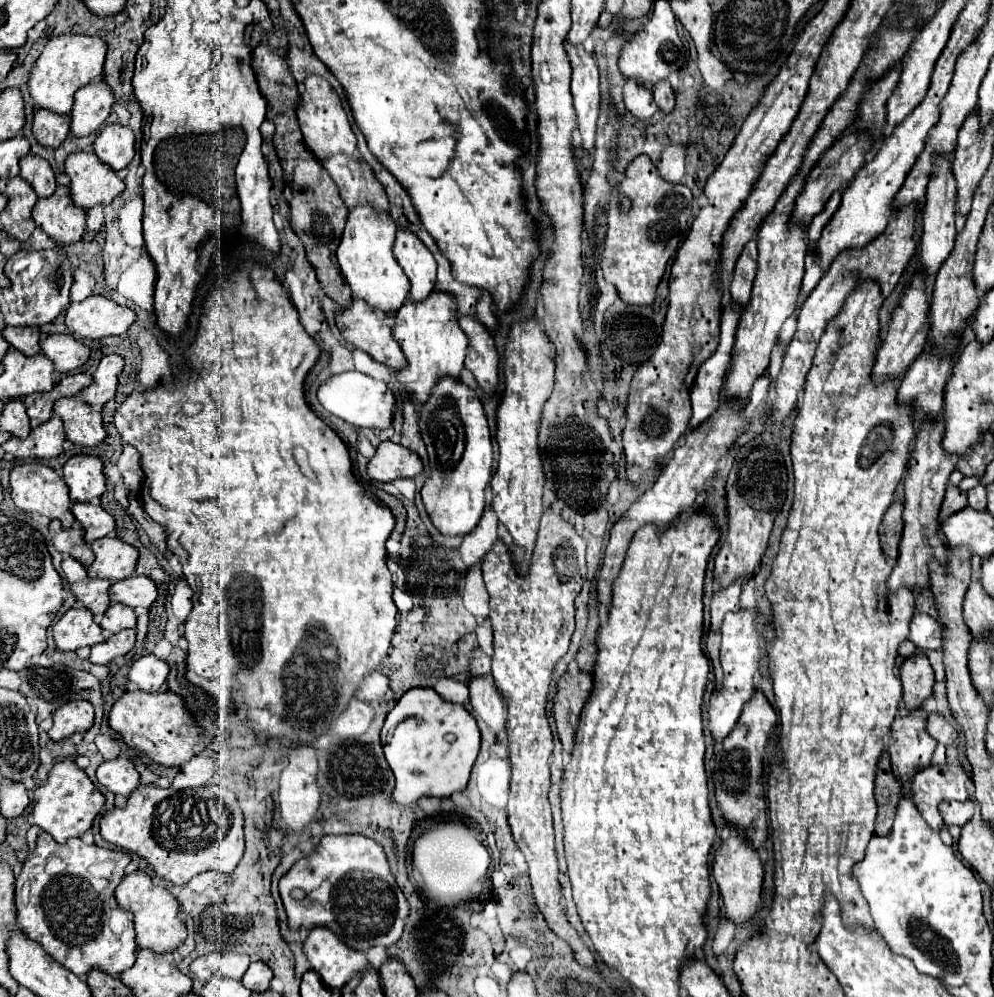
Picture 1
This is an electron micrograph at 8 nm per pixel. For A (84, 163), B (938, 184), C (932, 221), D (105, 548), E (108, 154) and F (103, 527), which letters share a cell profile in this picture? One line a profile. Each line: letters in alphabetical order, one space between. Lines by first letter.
A
B C
D
E
F

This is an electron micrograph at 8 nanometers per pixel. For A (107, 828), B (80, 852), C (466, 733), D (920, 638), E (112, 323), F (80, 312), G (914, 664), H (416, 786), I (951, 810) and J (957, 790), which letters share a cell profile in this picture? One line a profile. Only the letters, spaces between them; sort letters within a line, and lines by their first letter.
A
B
C H
D
E F
G
I
J

